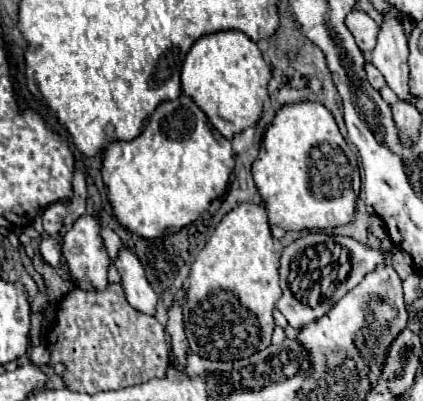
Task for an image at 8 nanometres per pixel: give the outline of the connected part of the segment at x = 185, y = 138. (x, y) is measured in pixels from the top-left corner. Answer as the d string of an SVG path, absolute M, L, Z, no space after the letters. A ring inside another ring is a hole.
M185 94L175 100L161 102L145 130L131 142L115 142L105 150L103 158L103 182L117 220L133 234L143 238L161 238L167 232L177 232L183 226L195 222L211 204L211 200L223 196L233 172L231 142L211 128L205 112Z

